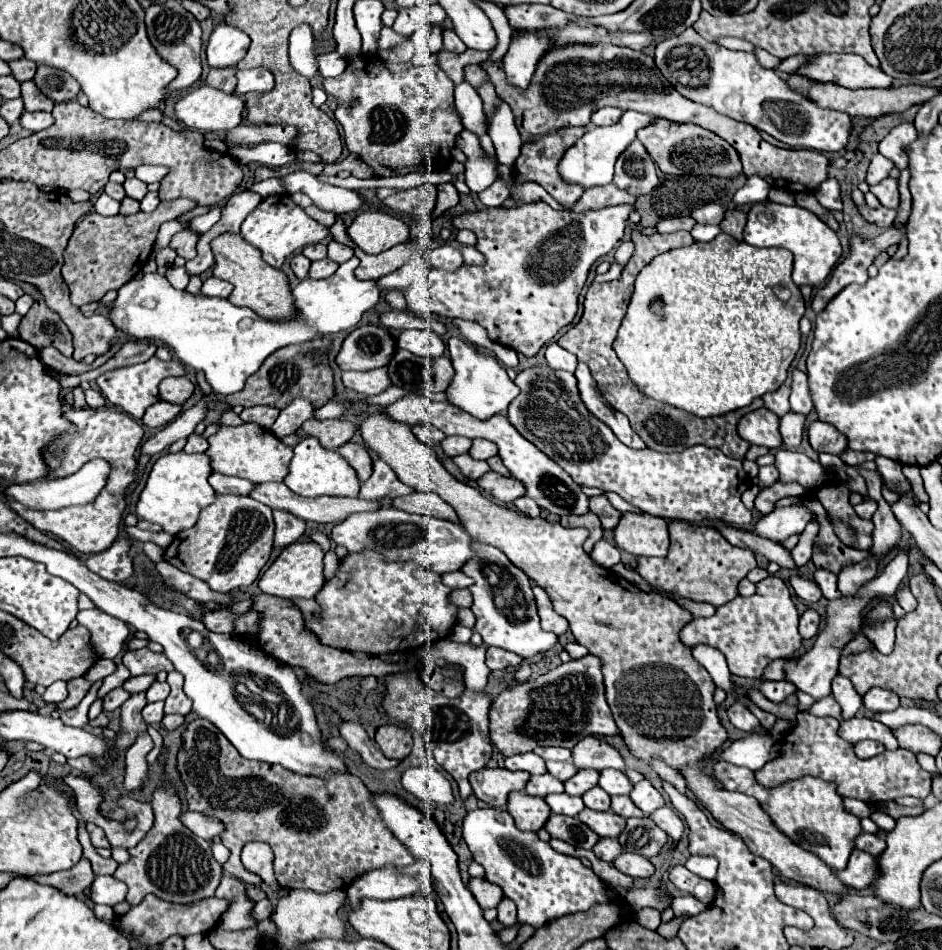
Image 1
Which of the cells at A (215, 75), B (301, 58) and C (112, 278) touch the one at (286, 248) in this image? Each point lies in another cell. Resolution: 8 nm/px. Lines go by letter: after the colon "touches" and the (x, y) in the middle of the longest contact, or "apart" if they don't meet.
A: apart
B: apart
C: apart

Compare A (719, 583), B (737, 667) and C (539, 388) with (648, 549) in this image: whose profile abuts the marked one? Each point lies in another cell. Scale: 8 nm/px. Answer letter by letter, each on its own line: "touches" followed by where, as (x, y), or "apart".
A: touches (667, 549)
B: apart
C: touches (655, 515)

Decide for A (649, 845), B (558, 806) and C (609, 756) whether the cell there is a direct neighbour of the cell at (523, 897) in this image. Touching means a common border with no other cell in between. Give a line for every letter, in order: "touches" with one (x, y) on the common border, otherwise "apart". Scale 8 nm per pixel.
A: apart
B: apart
C: apart

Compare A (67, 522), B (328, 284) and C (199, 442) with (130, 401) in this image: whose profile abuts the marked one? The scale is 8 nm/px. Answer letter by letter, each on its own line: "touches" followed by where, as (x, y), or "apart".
A: touches (127, 414)
B: touches (180, 360)
C: apart

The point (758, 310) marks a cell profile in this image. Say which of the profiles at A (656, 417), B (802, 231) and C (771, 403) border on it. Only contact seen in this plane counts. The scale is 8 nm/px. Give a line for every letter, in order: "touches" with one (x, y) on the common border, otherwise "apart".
A: touches (628, 372)
B: touches (780, 247)
C: touches (772, 391)

